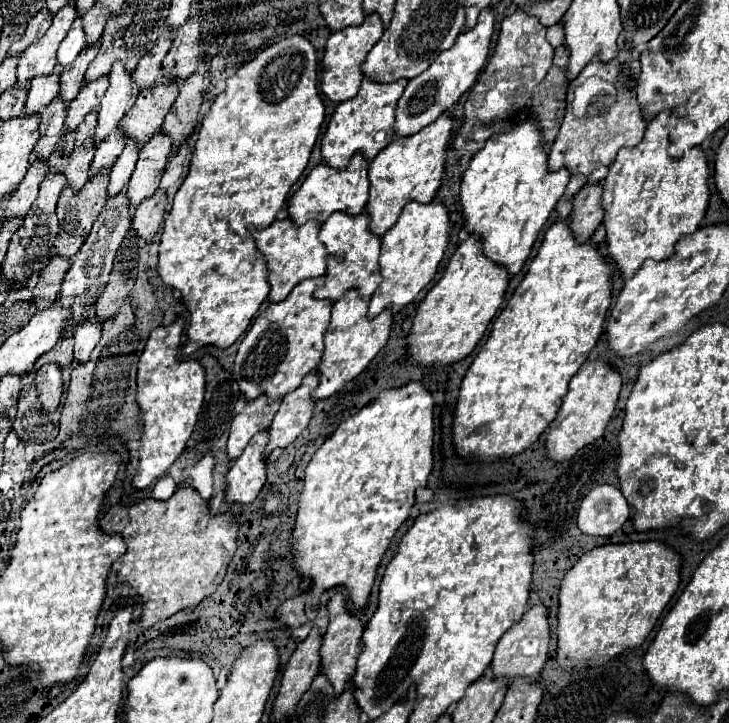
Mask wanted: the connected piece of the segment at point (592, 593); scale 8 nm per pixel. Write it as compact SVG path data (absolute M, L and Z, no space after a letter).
M662 540L626 542L626 544L604 544L582 554L580 560L566 572L560 586L560 608L558 608L558 650L556 660L566 670L584 668L586 664L606 664L612 656L628 648L638 648L662 610L674 596L680 584L680 554Z

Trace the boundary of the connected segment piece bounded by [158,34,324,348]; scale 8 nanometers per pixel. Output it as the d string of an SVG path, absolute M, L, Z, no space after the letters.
M302 34L280 38L228 78L226 90L216 96L200 124L188 176L178 188L172 210L164 220L158 260L164 284L182 292L190 310L188 342L198 348L206 344L228 348L234 344L268 298L268 262L258 250L254 234L276 220L290 188L304 172L320 134L324 104L316 88L316 66L316 50L310 40Z

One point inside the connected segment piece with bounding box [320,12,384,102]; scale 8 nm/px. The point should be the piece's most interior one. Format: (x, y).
(346, 50)

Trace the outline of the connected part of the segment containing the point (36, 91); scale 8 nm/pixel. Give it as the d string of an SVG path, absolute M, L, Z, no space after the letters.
M56 68L52 76L46 76L44 80L32 80L32 88L28 92L28 100L24 106L22 116L34 116L40 114L56 96L58 96L58 78L62 68Z

